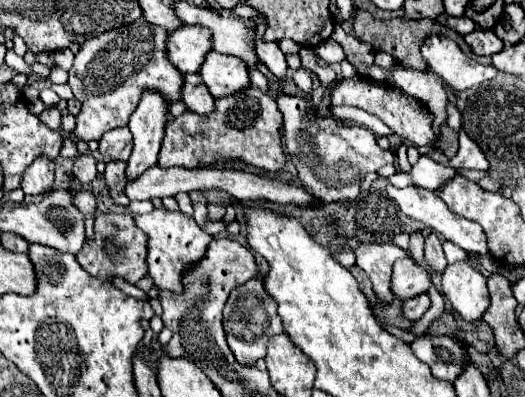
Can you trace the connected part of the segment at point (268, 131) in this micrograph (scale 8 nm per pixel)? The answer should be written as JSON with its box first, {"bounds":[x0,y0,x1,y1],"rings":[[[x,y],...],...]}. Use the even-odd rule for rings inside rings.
{"bounds":[158,86,286,172],"rings":[[[252,86],[252,90],[244,90],[244,94],[232,94],[232,98],[218,98],[216,100],[216,112],[210,116],[200,114],[182,114],[166,124],[166,134],[162,140],[158,166],[170,168],[170,166],[184,166],[184,168],[196,168],[196,166],[234,166],[242,162],[242,166],[254,166],[266,172],[278,172],[284,168],[286,158],[280,146],[280,126],[282,126],[282,112],[278,110],[278,104],[272,96]]]}

